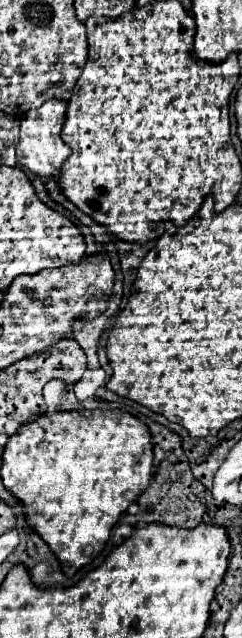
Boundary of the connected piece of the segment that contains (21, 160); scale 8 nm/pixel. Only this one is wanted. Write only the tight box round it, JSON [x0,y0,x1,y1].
[16,98,70,178]

